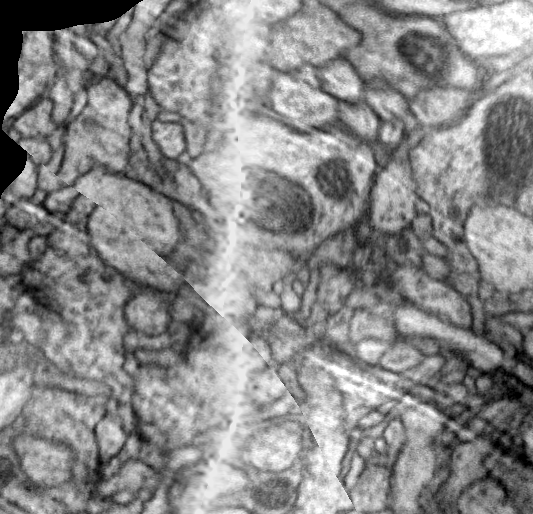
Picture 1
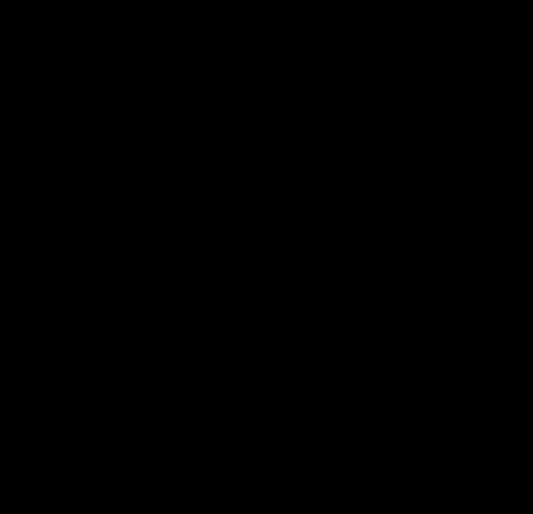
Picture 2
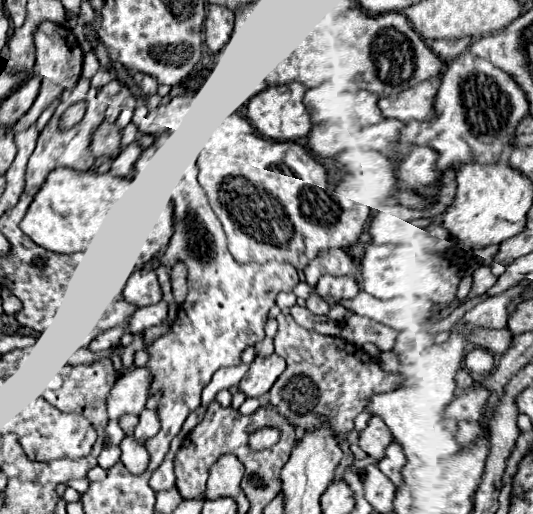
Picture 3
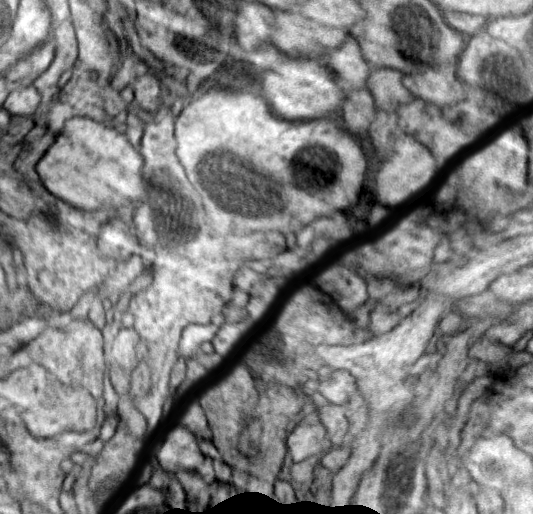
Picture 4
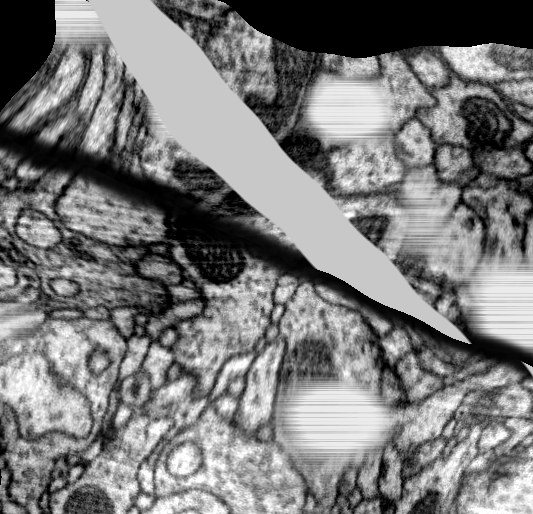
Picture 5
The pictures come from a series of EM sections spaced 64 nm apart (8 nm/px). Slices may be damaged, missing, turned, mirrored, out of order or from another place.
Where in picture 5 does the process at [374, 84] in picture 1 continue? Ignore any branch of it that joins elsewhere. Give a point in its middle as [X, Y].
[455, 160]

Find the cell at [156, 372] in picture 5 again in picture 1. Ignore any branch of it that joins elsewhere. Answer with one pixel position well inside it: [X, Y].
[112, 438]

